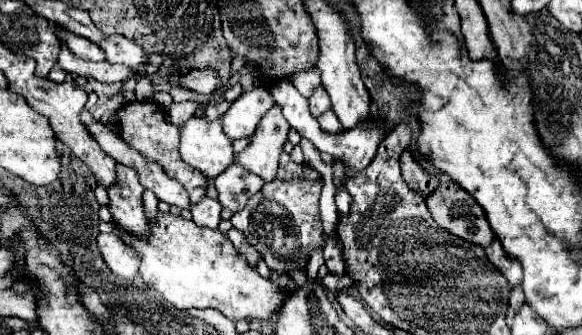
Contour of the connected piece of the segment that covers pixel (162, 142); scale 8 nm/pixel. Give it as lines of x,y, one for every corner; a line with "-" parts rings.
134,101
134,103
122,105
122,109
118,111
118,125
120,125
120,135
122,135
124,141
128,141
128,145
140,149
140,153
144,153
144,157
148,157
150,161
160,163
164,173
168,173
168,177
182,183
182,187
190,195
192,205
206,197
206,189
210,185
210,179
206,179
204,173
200,173
198,169
192,169
188,163
182,161
182,157
178,153
180,131
178,131
176,125
172,125
168,121
166,113
162,111
162,107
158,103
154,103
154,101
142,101
142,103

